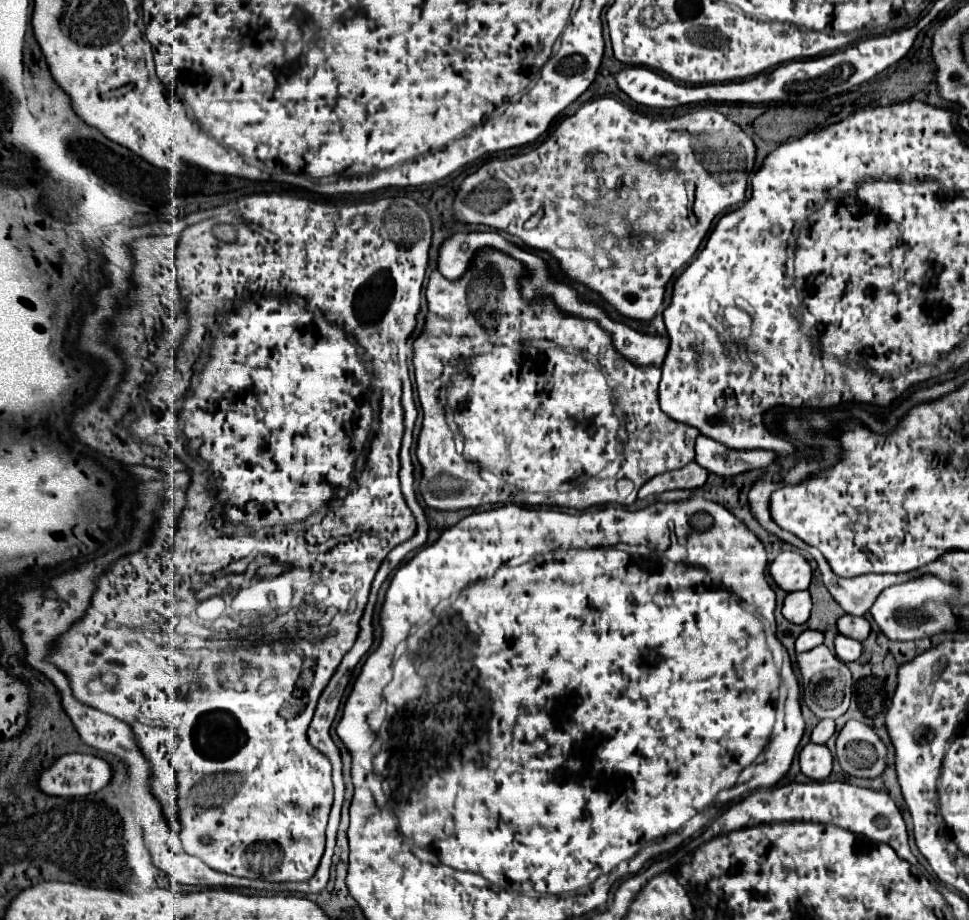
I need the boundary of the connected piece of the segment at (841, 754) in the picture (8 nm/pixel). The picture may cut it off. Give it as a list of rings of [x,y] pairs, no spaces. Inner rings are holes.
[[[849,720],[835,742],[835,758],[841,768],[859,778],[873,778],[885,770],[885,744],[863,722]]]

